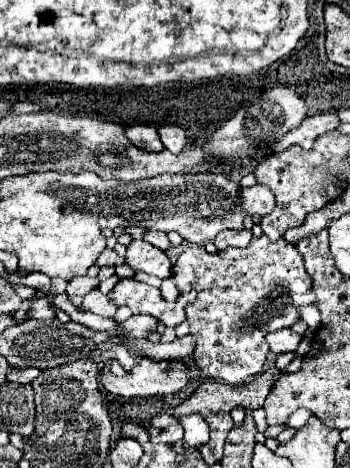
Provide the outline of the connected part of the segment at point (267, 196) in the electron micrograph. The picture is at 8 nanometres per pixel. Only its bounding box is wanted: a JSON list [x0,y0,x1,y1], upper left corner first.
[242,184,276,216]

